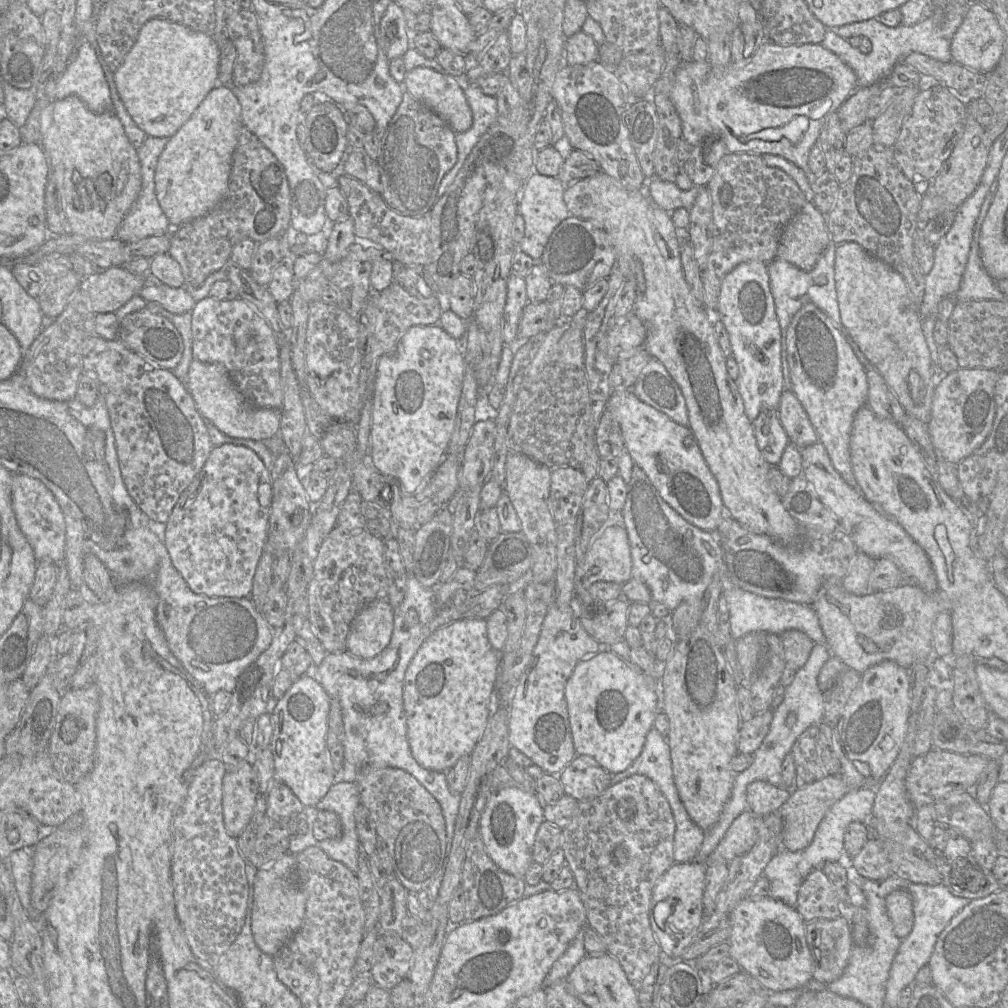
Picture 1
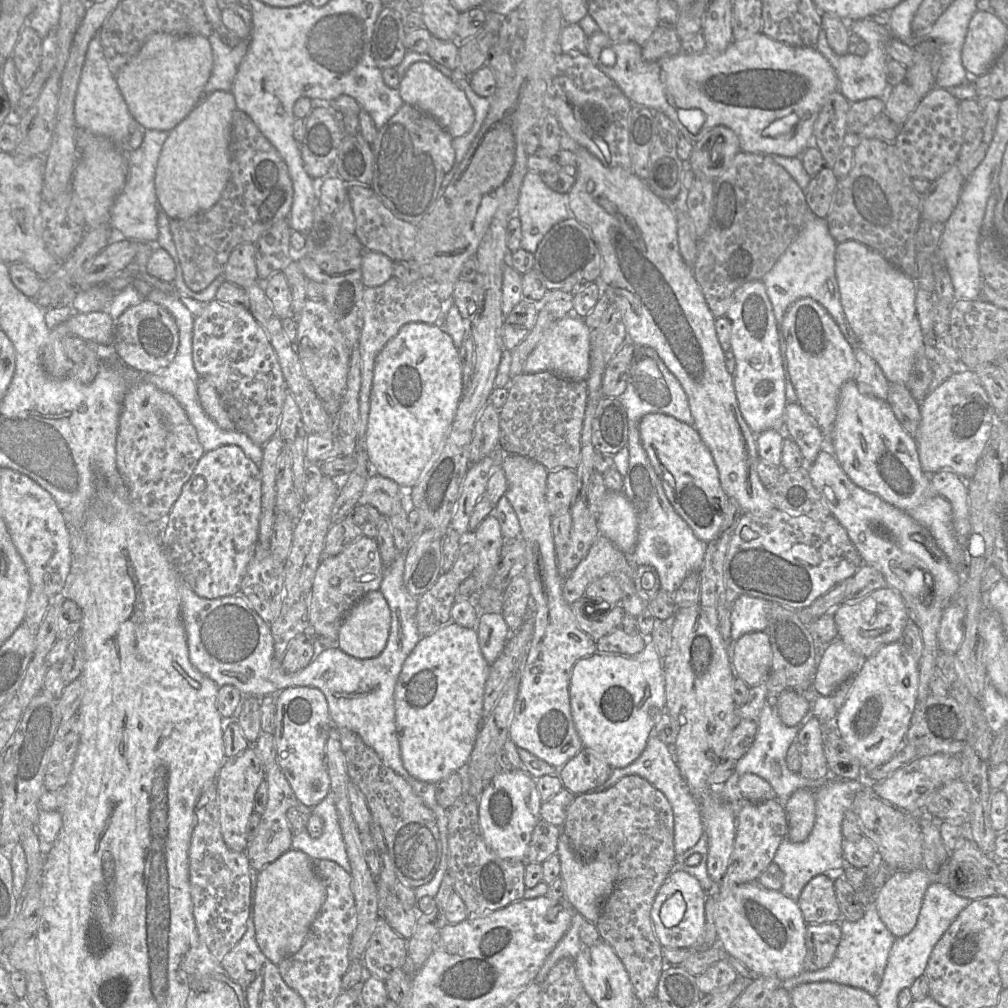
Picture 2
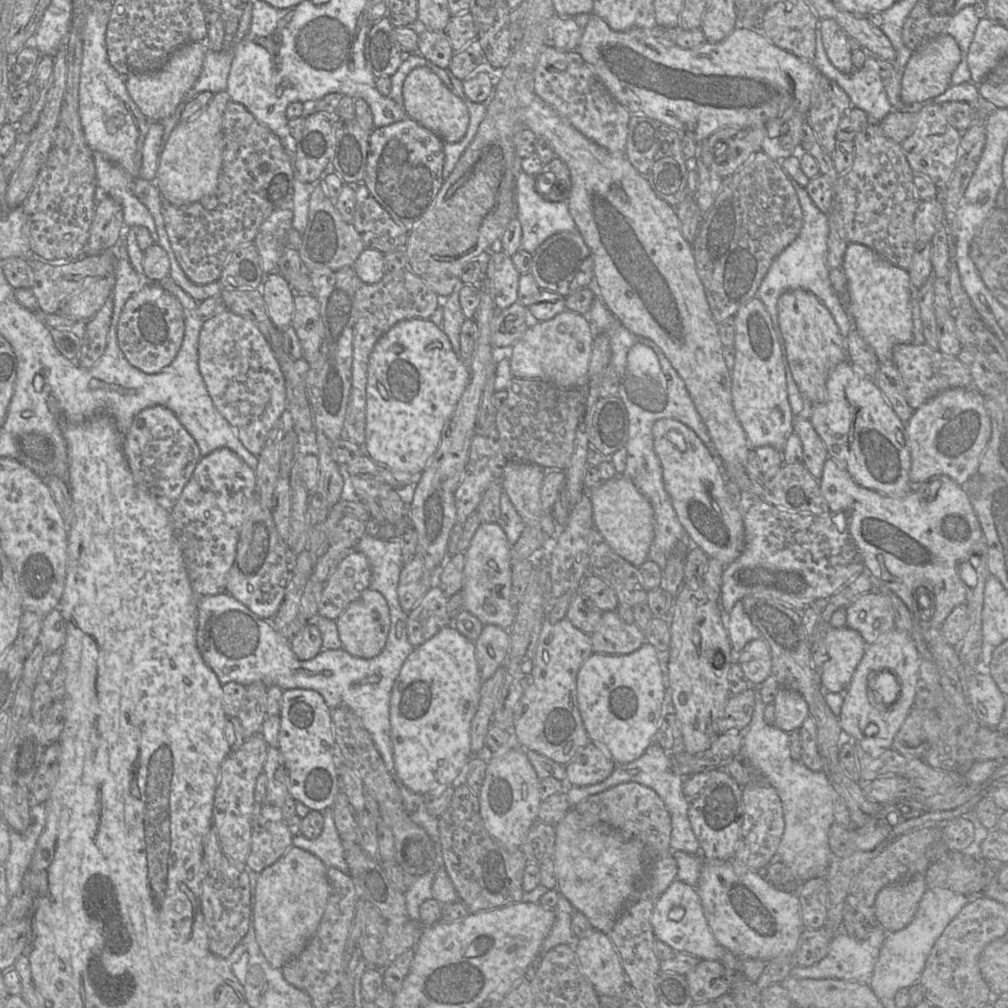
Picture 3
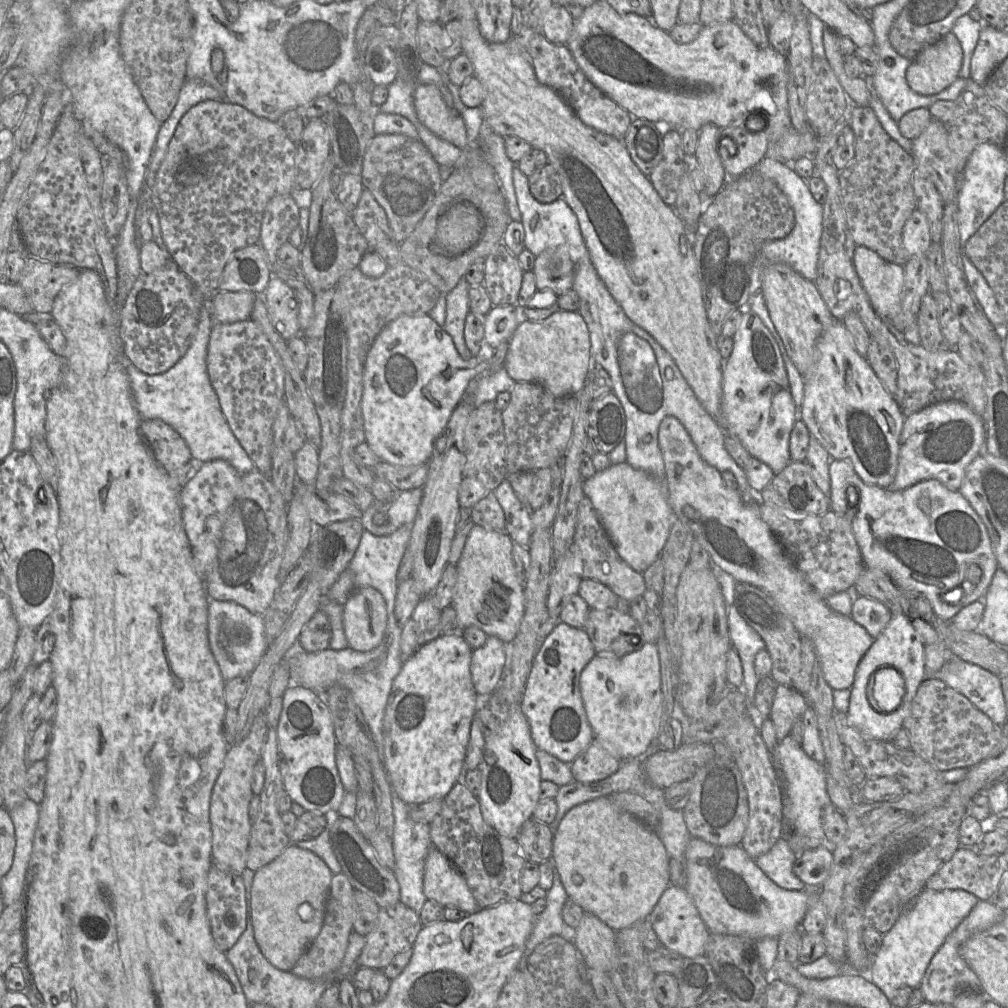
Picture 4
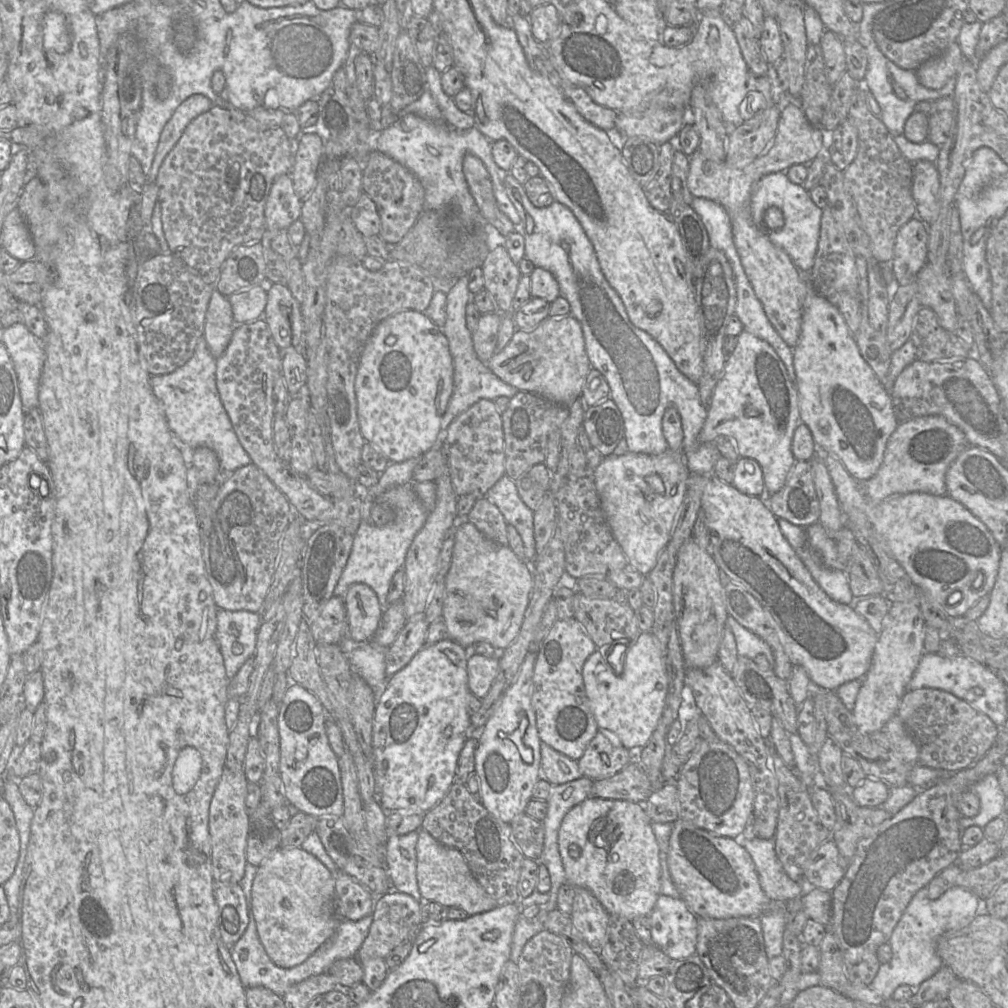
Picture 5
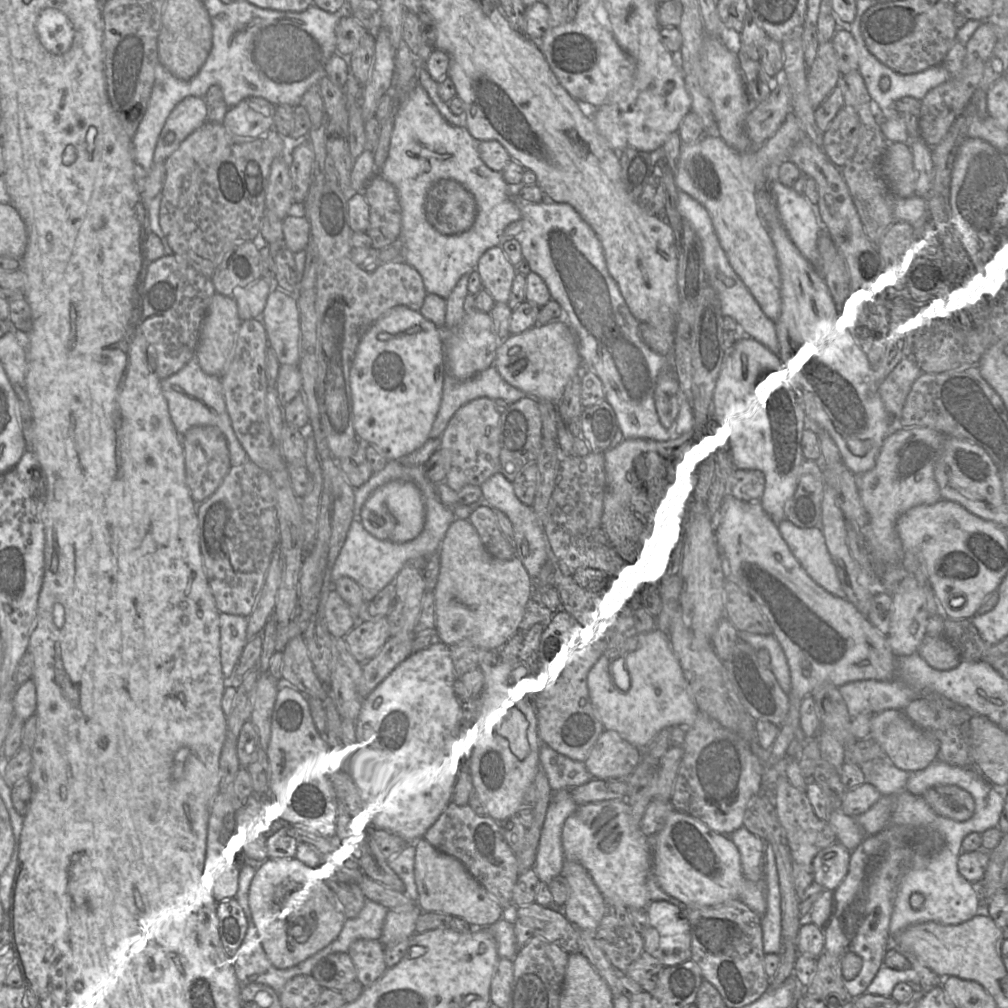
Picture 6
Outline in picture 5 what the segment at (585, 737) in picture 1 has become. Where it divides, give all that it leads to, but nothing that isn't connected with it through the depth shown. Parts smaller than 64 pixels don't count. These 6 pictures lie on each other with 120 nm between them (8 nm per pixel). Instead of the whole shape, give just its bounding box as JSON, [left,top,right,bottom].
[583,632,668,750]

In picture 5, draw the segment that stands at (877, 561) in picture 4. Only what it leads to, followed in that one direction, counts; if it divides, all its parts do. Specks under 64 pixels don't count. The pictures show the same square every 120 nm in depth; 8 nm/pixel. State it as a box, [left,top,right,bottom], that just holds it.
[823,454,1002,617]

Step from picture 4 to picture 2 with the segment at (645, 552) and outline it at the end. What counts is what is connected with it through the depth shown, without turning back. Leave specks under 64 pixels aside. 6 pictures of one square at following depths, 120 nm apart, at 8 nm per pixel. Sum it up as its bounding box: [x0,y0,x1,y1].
[597,492,638,556]

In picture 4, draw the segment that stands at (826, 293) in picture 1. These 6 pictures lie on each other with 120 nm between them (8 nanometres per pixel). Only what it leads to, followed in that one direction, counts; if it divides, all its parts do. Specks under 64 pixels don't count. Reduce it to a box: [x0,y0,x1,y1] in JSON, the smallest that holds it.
[746,157,824,408]

